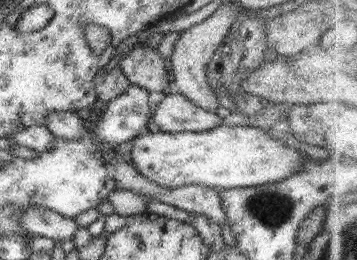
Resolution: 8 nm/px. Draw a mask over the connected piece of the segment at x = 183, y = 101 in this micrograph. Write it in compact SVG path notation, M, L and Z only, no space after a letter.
M182 94L166 95L150 113L151 124L168 133L200 133L223 121L216 112L205 110Z

